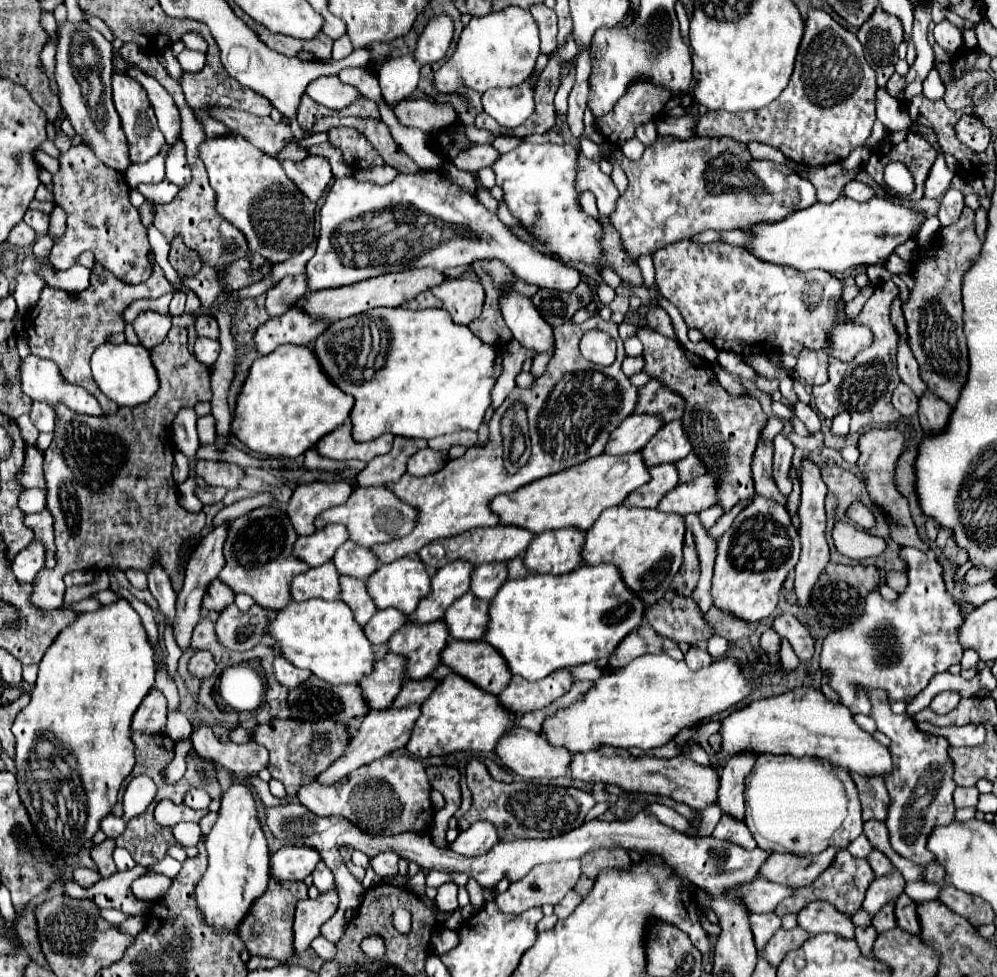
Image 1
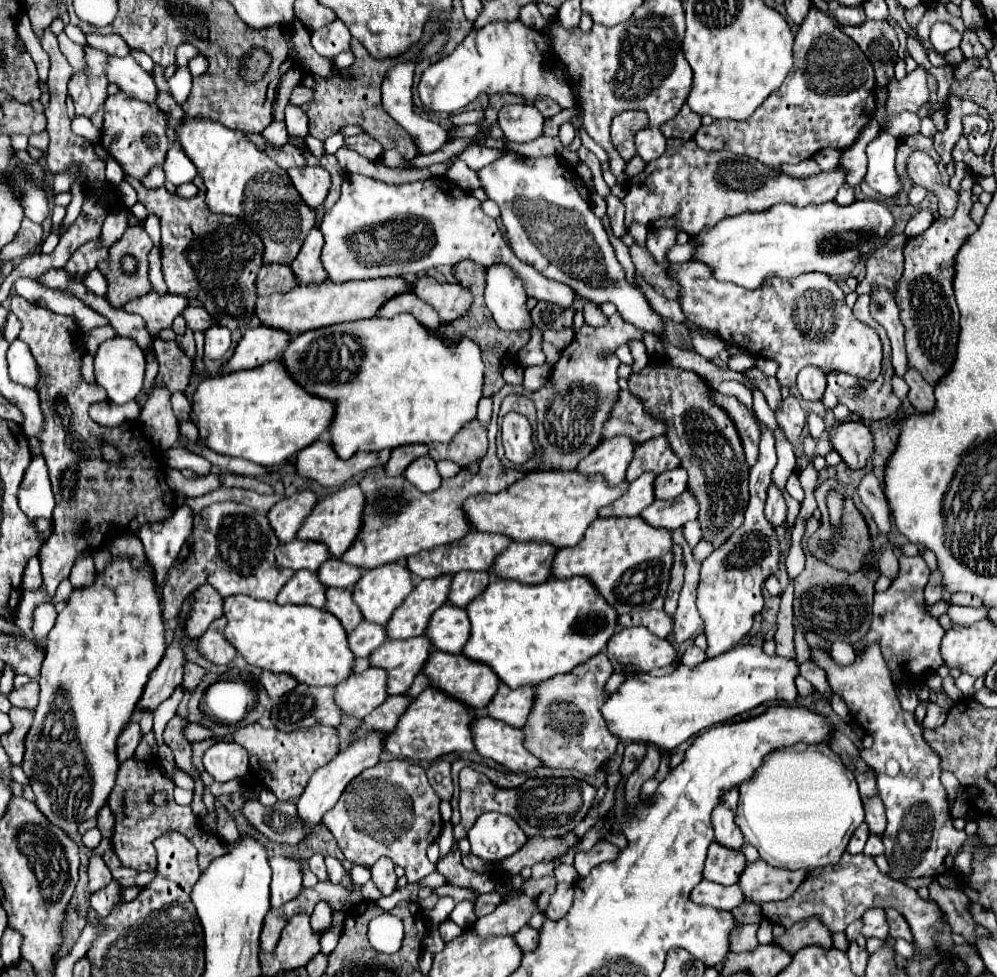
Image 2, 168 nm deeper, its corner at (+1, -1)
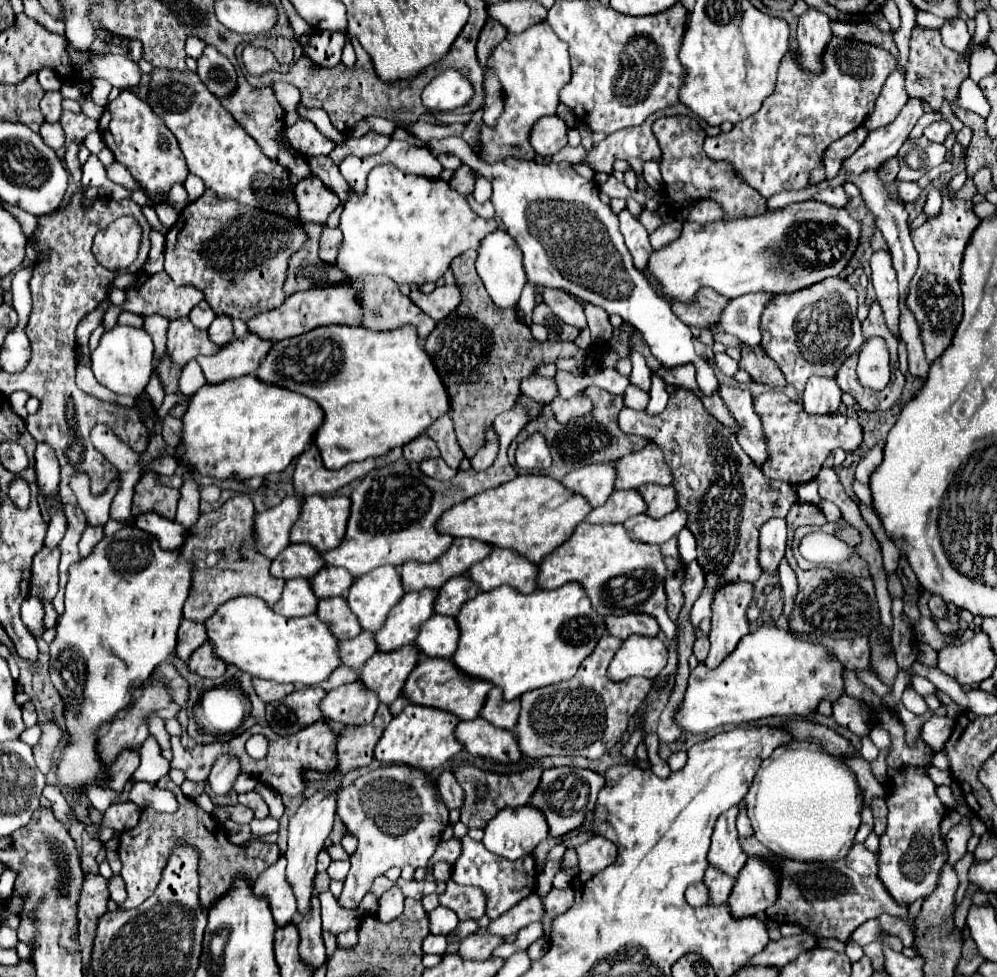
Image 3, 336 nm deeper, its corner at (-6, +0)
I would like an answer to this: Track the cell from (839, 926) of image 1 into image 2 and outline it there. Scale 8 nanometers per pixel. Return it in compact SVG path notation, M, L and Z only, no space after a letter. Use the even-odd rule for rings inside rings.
M810 917L810 919L802 919L794 923L790 929L786 929L782 937L776 937L774 943L790 953L796 953L798 949L808 947L808 945L822 945L830 949L832 933L830 929L826 929L826 925L818 917Z

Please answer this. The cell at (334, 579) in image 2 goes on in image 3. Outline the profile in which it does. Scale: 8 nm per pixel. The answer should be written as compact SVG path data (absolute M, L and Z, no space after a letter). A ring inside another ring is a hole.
M323 566L313 578L311 588L317 598L335 598L335 596L347 596L349 588L353 584L353 576L345 572L343 568L329 568Z

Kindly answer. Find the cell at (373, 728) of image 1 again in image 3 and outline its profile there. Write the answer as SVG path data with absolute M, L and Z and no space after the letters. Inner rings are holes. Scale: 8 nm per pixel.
M317 792L311 798L307 798L301 804L301 808L297 810L297 814L289 820L289 846L287 846L287 852L285 852L285 858L287 858L285 878L287 878L289 886L295 892L297 912L303 914L303 916L311 914L311 896L313 896L313 880L315 880L315 860L317 860L317 854L323 850L323 844L325 844L325 840L327 840L327 836L331 832L335 808L337 808L335 792L333 794Z

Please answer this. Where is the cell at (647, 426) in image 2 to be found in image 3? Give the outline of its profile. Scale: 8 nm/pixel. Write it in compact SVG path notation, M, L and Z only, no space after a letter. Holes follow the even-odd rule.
M589 386L585 390L585 396L591 398L593 402L593 410L585 416L581 416L579 420L575 422L569 422L569 424L559 424L551 406L543 406L541 414L531 420L523 432L521 432L521 440L527 438L529 434L543 434L549 448L551 448L551 456L553 456L553 466L549 468L549 472L545 472L547 476L555 478L555 480L561 480L567 472L571 470L577 470L585 464L595 464L595 462L613 462L613 460L619 460L621 456L627 456L627 454L633 454L633 452L639 452L647 440L641 438L641 436L635 436L635 434L625 434L621 432L621 428L617 426L617 416L623 408L623 396L613 396L609 394L607 390L601 390L597 386Z

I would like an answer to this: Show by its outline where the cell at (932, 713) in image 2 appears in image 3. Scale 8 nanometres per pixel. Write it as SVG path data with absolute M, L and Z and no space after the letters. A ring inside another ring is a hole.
M931 716L921 728L921 738L929 748L939 752L939 750L943 750L945 742L949 740L951 730L953 730L953 720L949 720L947 716L943 716L943 718Z

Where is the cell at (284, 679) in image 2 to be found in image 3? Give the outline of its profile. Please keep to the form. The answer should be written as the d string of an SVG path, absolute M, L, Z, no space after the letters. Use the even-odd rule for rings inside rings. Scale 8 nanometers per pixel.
M253 680L251 682L257 696L263 700L263 702L277 702L281 698L285 698L287 694L291 694L295 690L293 684L277 684L277 682L269 682L269 680Z

